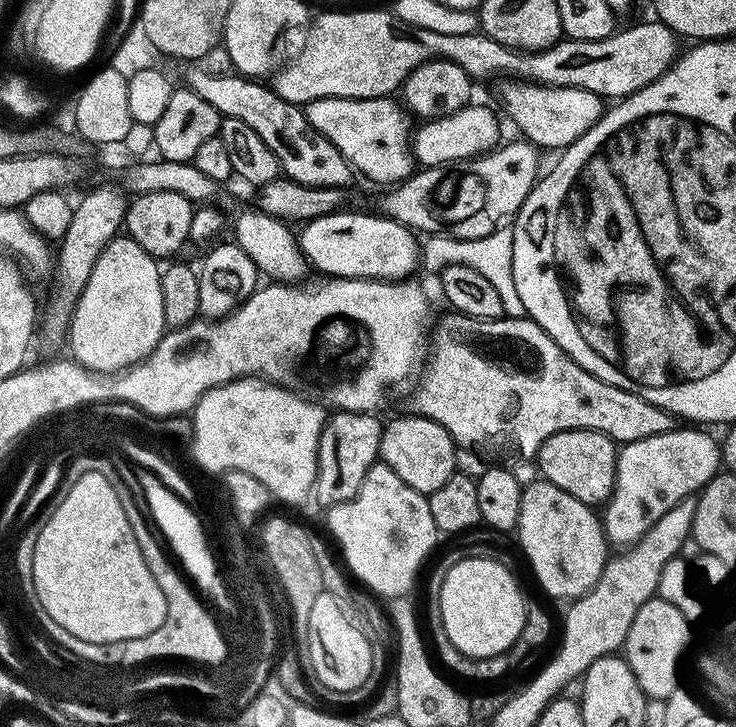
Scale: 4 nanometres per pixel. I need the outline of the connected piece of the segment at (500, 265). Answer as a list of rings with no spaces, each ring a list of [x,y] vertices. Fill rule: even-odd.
[[[511,227],[496,228],[485,238],[454,239],[440,234],[429,237],[424,245],[424,263],[432,274],[439,272],[446,264],[464,264],[476,270],[501,296],[504,316],[523,319],[525,307],[514,285],[513,274],[513,232]]]

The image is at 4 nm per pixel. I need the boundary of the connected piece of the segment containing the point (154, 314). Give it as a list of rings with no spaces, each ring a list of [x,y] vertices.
[[[117,234],[102,250],[66,333],[66,340],[72,343],[71,355],[81,368],[97,374],[119,374],[144,361],[158,346],[166,325],[162,314],[162,268],[156,264],[157,257],[146,254],[126,234]]]

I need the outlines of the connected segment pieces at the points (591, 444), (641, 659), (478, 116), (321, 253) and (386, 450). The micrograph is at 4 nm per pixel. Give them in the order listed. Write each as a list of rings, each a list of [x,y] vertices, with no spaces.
[[[566,430],[544,440],[538,453],[538,472],[543,479],[566,490],[566,494],[574,494],[582,503],[600,506],[616,485],[617,455],[616,441],[598,430]]]
[[[653,598],[645,602],[630,622],[630,632],[622,649],[622,659],[630,666],[638,686],[649,701],[668,699],[669,694],[681,683],[680,663],[692,644],[693,625],[670,602]]]
[[[469,102],[457,112],[436,119],[425,119],[421,128],[411,133],[410,147],[412,159],[420,168],[442,168],[457,164],[460,160],[473,160],[475,156],[483,156],[501,143],[501,117],[491,112],[484,104]]]
[[[339,210],[326,216],[309,220],[299,229],[298,241],[304,259],[308,261],[313,269],[316,268],[328,278],[343,278],[345,280],[402,280],[413,275],[416,268],[416,259],[421,259],[422,252],[416,249],[417,237],[413,229],[391,220],[389,216],[375,214],[371,216],[368,212],[348,212],[350,210]]]
[[[407,414],[408,416],[396,416],[392,421],[384,424],[384,433],[380,443],[380,460],[406,486],[422,493],[438,490],[438,486],[446,483],[456,471],[456,449],[458,447],[452,436],[438,422],[434,422],[425,416]]]

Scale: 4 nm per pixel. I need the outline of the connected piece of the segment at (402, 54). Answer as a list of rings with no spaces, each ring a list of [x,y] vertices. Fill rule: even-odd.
[[[364,8],[361,12],[324,12],[313,22],[312,29],[309,30],[308,37],[304,40],[304,49],[302,49],[301,52],[273,78],[273,80],[270,80],[270,87],[277,95],[285,99],[286,102],[294,103],[299,106],[307,106],[310,102],[321,100],[322,98],[330,98],[331,96],[341,96],[347,100],[365,100],[366,98],[378,98],[379,96],[392,96],[393,93],[395,93],[395,88],[396,91],[403,89],[404,81],[416,67],[422,66],[422,64],[428,60],[446,59],[460,66],[462,70],[465,71],[465,74],[475,81],[480,79],[486,80],[490,76],[500,76],[499,78],[515,78],[533,84],[549,84],[555,88],[581,88],[582,90],[596,92],[601,98],[609,98],[608,96],[616,96],[612,98],[623,98],[630,94],[634,94],[638,90],[642,90],[650,82],[654,82],[658,79],[667,68],[671,68],[672,61],[675,60],[678,55],[678,47],[676,48],[678,37],[676,33],[671,32],[665,24],[659,22],[651,23],[652,24],[636,24],[633,28],[626,29],[625,32],[623,32],[623,30],[617,30],[613,32],[611,36],[607,36],[601,40],[569,40],[567,38],[562,38],[556,44],[551,44],[549,48],[542,49],[541,52],[518,52],[514,48],[502,46],[497,40],[485,36],[483,31],[480,30],[471,32],[470,34],[437,34],[435,30],[422,30],[421,28],[401,26],[391,11],[379,12],[376,8]]]

